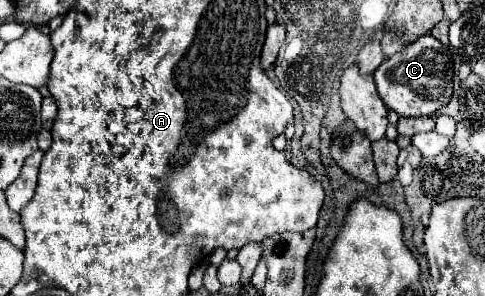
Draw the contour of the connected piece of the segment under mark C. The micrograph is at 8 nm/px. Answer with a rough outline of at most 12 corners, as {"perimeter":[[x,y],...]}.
{"perimeter":[[433,35],[373,73],[401,117],[433,115],[453,93],[449,47]]}

